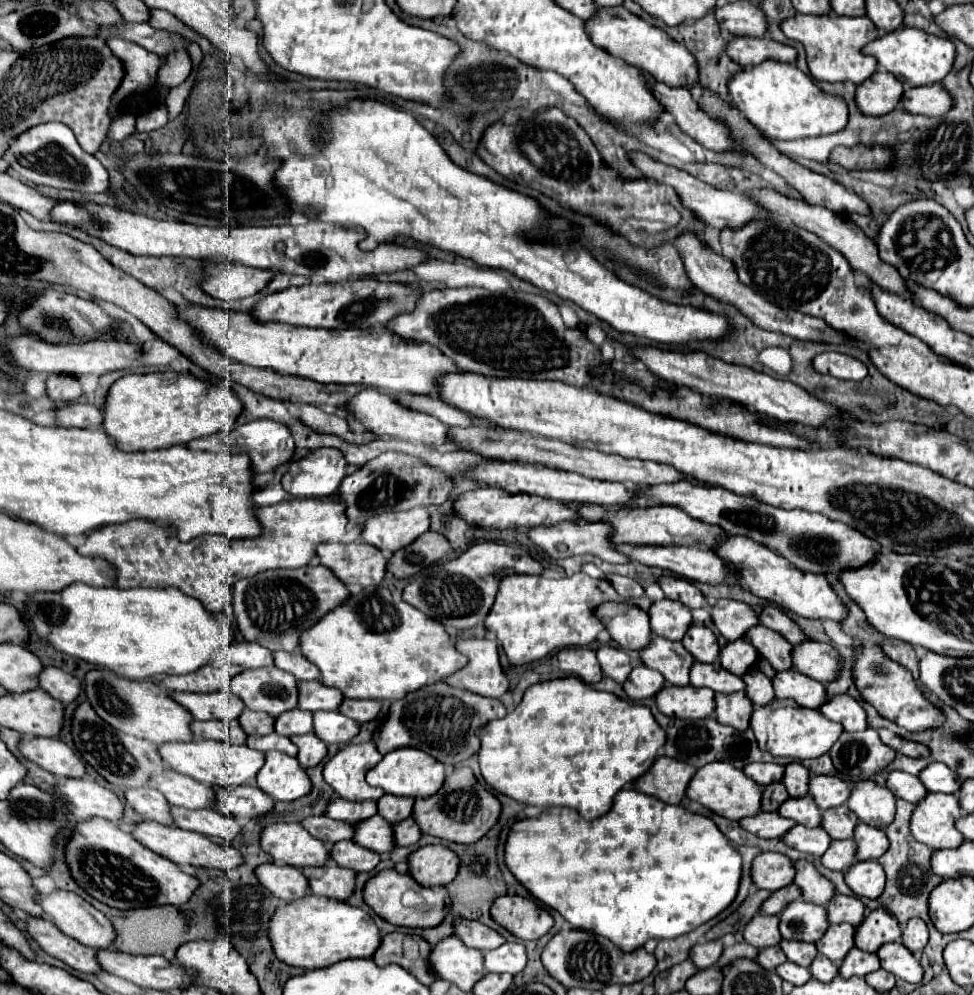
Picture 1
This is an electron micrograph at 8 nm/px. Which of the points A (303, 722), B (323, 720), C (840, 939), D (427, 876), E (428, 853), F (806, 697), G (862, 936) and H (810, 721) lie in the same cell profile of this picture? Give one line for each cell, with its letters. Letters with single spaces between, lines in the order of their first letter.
A
B
C
D E
F
G
H

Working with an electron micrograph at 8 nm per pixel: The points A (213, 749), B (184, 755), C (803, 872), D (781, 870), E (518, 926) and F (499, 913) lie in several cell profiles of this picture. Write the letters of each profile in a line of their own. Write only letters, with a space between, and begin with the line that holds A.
A B
C
D
E F

